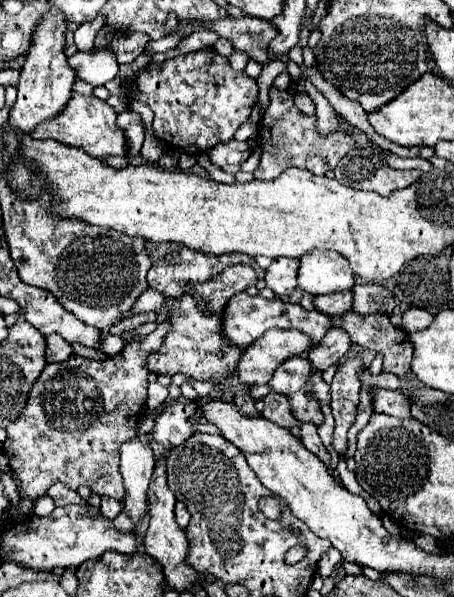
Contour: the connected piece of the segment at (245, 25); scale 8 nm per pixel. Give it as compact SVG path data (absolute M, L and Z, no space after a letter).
M228 16L224 20L216 20L214 24L202 22L202 28L216 32L218 38L230 40L234 50L246 52L252 60L256 60L260 64L267 64L271 61L268 46L270 40L276 36L272 22L258 20L252 16L244 16L244 18Z

